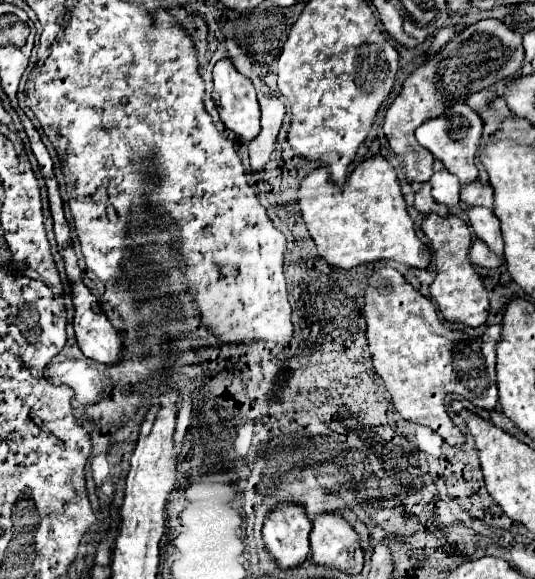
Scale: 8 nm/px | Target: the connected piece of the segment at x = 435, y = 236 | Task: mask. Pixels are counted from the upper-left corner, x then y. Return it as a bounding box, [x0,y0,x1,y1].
[422,214,488,326]

